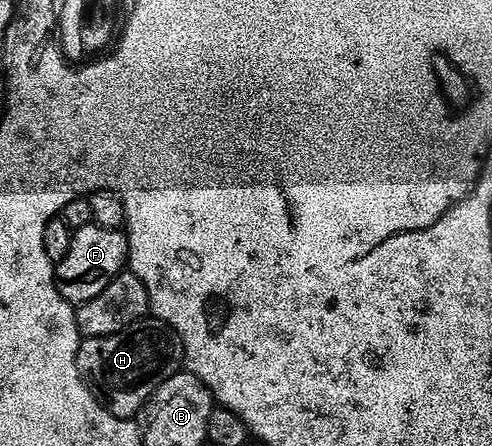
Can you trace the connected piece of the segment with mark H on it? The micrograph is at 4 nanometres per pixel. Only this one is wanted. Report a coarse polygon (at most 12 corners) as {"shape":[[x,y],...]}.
{"shape":[[150,335],[82,338],[82,375],[121,419],[140,416],[182,374],[185,341]]}

